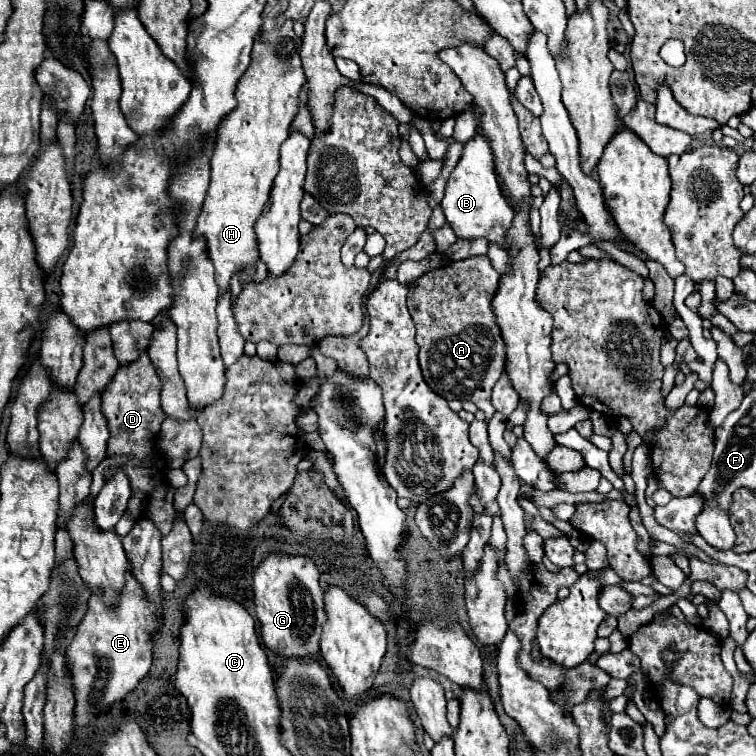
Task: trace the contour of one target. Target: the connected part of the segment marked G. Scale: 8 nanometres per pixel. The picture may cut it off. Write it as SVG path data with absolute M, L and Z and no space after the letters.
M268 552L254 570L254 604L256 616L262 624L264 644L280 656L314 656L320 650L322 624L326 622L320 572L310 556L290 556L282 552Z

